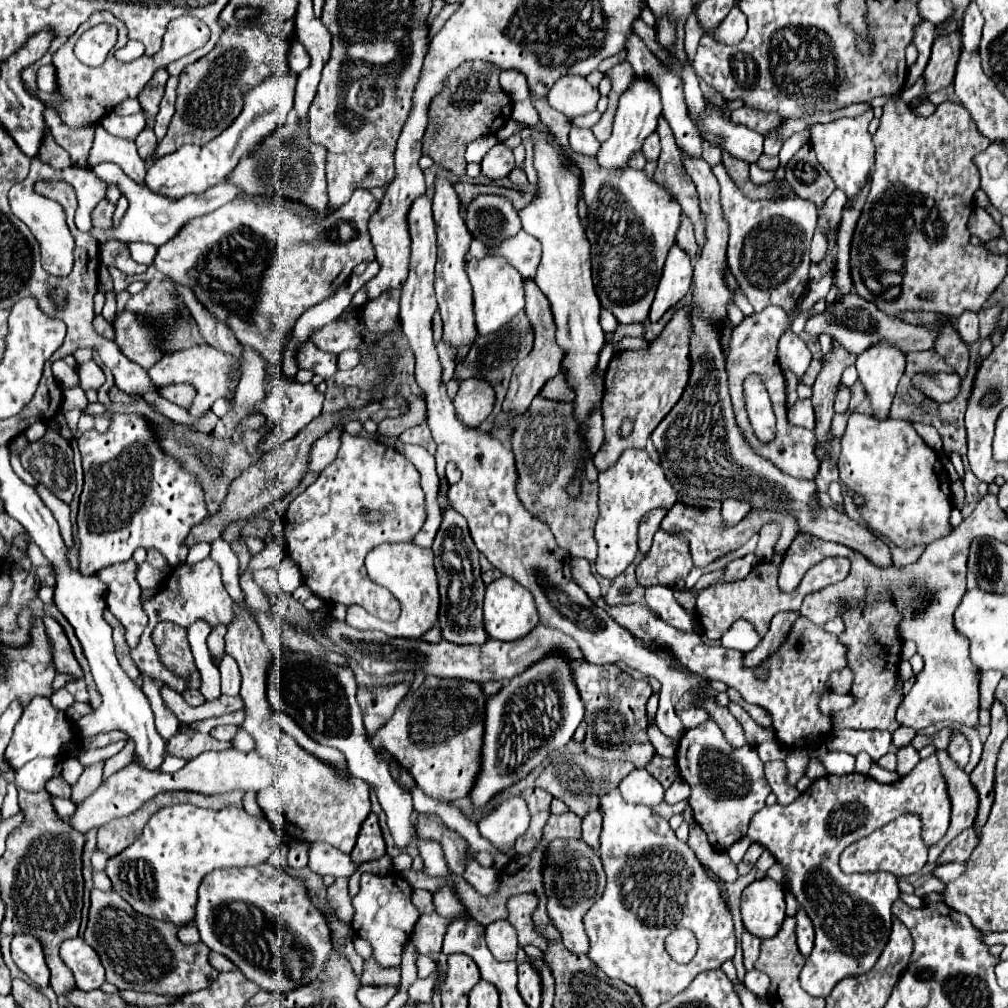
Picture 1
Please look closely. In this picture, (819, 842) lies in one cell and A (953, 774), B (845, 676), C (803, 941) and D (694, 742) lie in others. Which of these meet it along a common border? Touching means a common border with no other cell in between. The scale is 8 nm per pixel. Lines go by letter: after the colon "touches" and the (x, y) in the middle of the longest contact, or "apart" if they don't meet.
A: touches (948, 798)
B: apart
C: touches (812, 926)
D: touches (752, 817)

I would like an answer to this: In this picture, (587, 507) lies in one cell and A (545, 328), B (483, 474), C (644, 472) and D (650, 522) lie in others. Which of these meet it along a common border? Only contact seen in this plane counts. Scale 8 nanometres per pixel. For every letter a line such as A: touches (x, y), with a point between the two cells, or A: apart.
A: touches (529, 406)
B: touches (532, 512)
C: touches (596, 522)
D: apart

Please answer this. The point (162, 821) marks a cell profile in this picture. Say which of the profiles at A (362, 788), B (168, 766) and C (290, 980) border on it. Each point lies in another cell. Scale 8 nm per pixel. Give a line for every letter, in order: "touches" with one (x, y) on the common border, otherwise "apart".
A: touches (272, 826)
B: apart
C: touches (212, 871)

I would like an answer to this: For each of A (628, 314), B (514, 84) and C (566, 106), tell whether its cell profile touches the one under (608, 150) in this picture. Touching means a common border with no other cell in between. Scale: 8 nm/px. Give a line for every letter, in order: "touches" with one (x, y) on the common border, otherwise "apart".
A: touches (609, 168)
B: apart
C: apart

